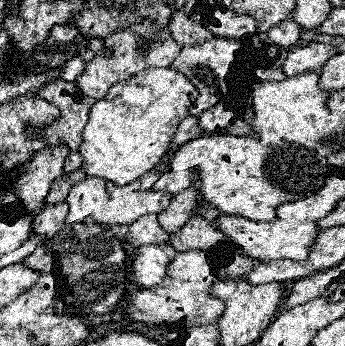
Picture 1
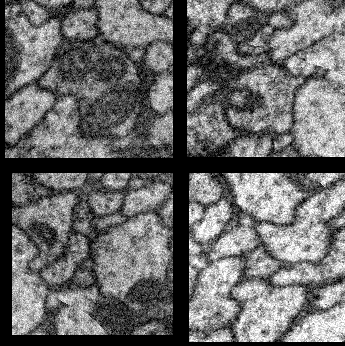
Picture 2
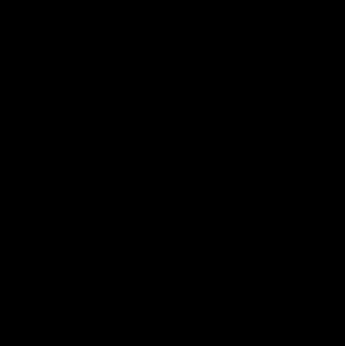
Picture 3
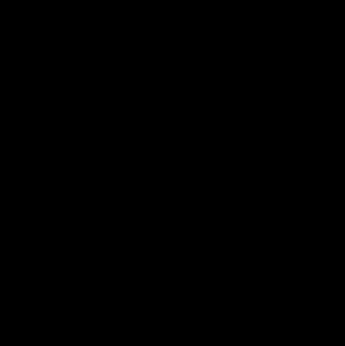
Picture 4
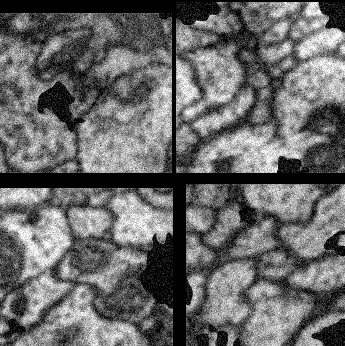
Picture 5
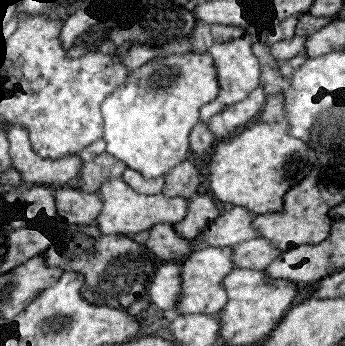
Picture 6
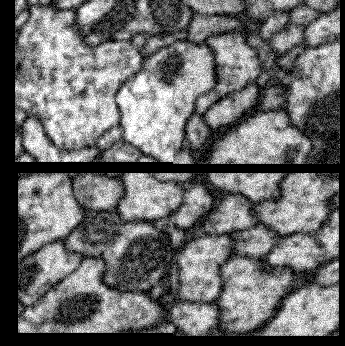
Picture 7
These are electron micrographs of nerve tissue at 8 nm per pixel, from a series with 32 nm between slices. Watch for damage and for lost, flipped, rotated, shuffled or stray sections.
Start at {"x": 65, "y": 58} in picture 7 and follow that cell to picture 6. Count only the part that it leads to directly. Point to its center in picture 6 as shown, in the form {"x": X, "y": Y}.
{"x": 58, "y": 100}

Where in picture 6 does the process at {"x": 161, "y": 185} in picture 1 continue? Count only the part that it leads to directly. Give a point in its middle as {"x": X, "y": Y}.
{"x": 183, "y": 182}

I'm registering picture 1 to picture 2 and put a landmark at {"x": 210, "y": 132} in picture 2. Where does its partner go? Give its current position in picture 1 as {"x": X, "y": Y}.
{"x": 5, "y": 145}

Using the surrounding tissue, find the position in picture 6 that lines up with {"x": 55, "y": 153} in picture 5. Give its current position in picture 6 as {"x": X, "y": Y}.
{"x": 79, "y": 136}

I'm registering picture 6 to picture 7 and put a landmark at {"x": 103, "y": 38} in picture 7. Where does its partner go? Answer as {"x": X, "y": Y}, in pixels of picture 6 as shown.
{"x": 89, "y": 49}

